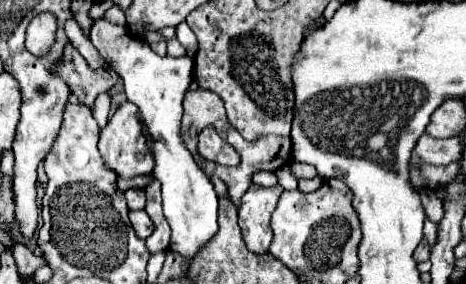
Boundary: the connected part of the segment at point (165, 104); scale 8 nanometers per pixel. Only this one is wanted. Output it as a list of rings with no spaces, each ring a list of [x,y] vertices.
[[[105,16],[93,22],[89,40],[105,58],[107,66],[121,76],[127,100],[139,108],[141,122],[151,138],[151,152],[155,156],[153,176],[161,182],[163,212],[173,230],[171,250],[193,258],[217,232],[217,192],[209,176],[193,160],[181,136],[181,104],[193,80],[193,58],[161,58],[149,48],[147,42],[135,38],[125,26],[109,22]]]

